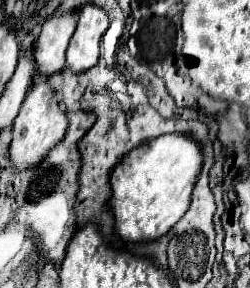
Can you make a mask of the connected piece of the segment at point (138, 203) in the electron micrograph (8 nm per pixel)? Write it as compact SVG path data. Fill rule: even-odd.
M183 133L161 135L129 151L111 173L111 207L121 239L153 241L163 237L189 209L201 167L203 153L199 143Z

